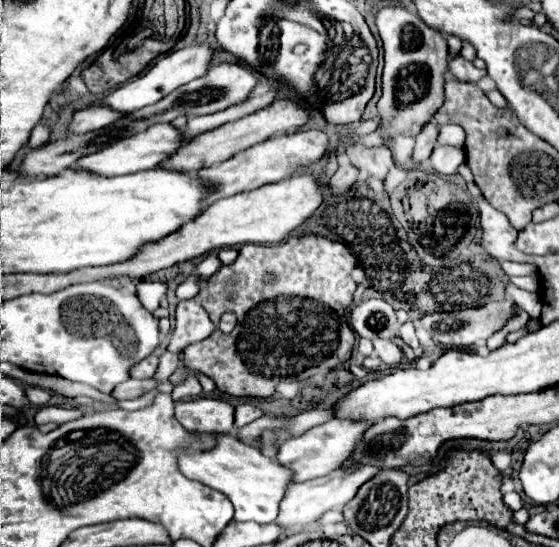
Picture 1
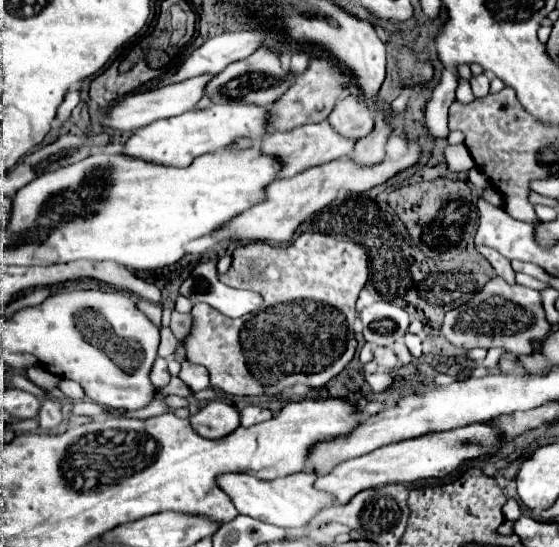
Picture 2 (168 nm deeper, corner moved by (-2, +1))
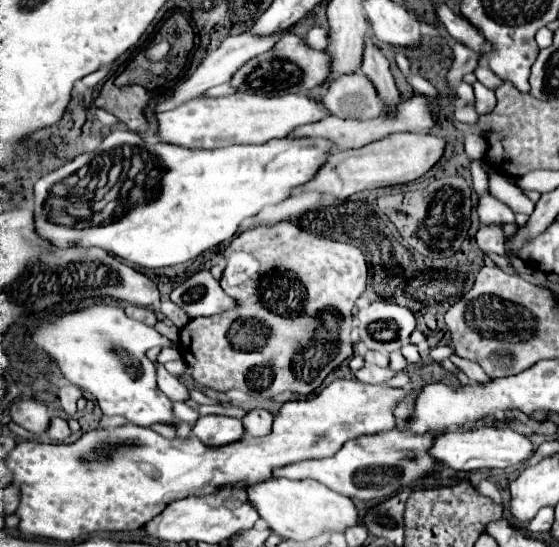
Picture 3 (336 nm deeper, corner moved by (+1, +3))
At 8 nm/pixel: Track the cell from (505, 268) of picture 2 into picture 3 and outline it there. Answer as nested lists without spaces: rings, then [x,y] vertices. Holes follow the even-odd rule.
[[[498,223],[486,225],[484,229],[480,229],[476,233],[476,243],[484,255],[488,255],[488,253],[504,255],[504,235],[502,235]]]

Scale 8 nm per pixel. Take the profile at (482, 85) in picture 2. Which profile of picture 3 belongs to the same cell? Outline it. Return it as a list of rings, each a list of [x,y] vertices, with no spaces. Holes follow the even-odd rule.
[[[474,83],[474,95],[476,95],[476,111],[478,113],[488,113],[488,109],[492,109],[492,105],[496,105],[494,99],[494,91],[484,87],[482,83]]]

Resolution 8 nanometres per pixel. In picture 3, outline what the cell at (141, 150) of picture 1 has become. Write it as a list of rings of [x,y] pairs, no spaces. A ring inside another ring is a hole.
[[[234,93],[228,97],[208,99],[200,97],[188,101],[174,111],[158,115],[158,137],[162,143],[180,145],[186,149],[216,149],[234,143],[260,145],[270,139],[288,137],[294,127],[314,123],[324,117],[320,103],[304,95],[284,95],[284,97],[256,97],[250,93]]]

